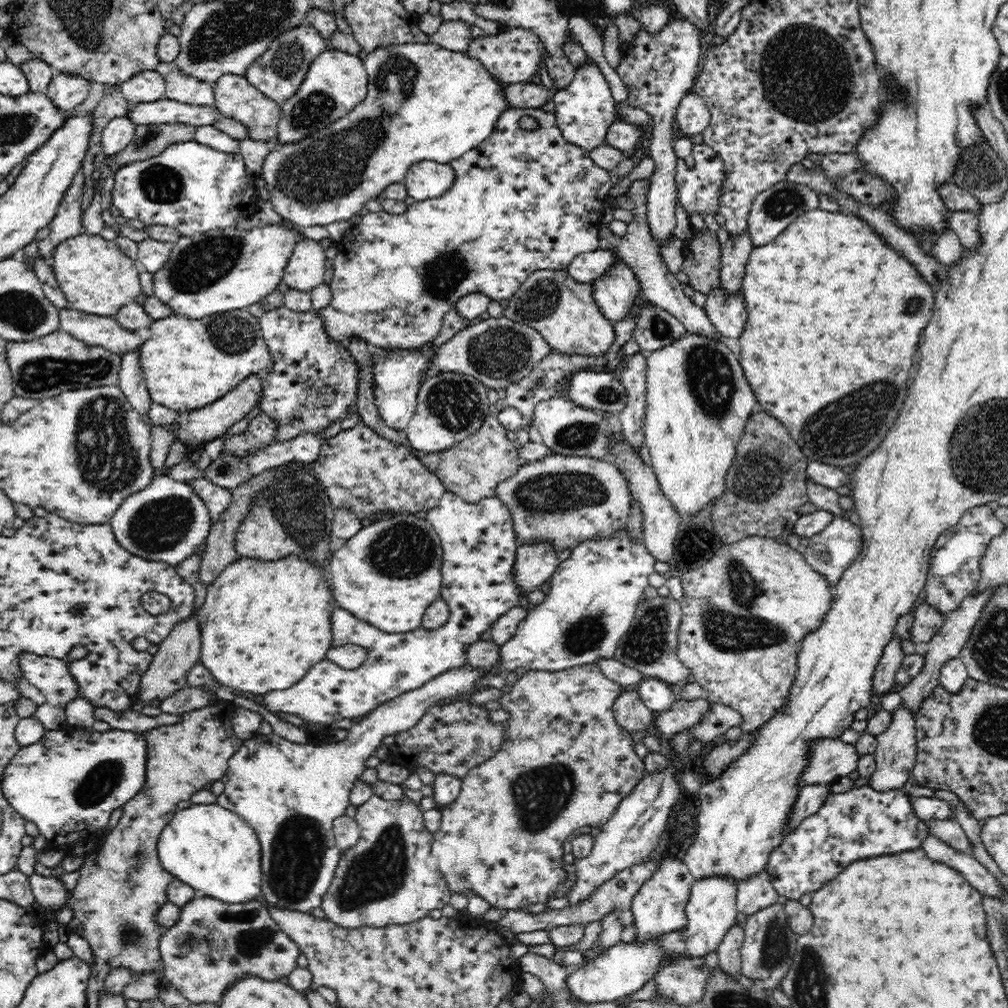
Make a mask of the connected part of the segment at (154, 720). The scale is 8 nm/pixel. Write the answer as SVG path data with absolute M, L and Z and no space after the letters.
M105 706L95 708L94 718L96 721L104 721L114 730L132 731L144 734L152 728L157 728L163 725L174 725L182 721L181 716L163 714L159 716L145 716L141 713L128 708L126 713L116 715L116 713L108 710Z

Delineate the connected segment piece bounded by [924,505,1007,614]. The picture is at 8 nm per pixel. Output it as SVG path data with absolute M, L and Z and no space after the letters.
M990 506L970 508L964 516L950 528L947 528L935 540L931 550L929 569L924 587L926 603L938 611L948 614L960 606L960 602L975 590L980 580L980 561L985 555L990 540L998 536L1007 525L998 520Z

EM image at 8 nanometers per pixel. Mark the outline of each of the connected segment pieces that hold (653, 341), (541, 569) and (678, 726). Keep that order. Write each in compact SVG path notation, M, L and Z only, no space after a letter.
M634 304L627 317L635 318L632 339L645 353L659 349L687 332L675 316L655 305Z
M550 541L526 543L517 548L514 579L520 587L520 607L531 607L527 594L550 580L560 563L558 553Z
M706 696L696 700L679 699L668 710L657 714L654 724L663 735L673 736L698 726L704 714L710 712L710 708L711 703Z

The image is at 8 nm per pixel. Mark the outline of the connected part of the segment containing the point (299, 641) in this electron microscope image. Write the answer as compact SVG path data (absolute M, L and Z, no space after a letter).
M295 554L272 562L241 557L207 586L204 602L196 611L201 636L199 661L217 682L249 698L263 697L272 690L292 688L315 664L326 659L332 642L330 615L334 608L324 568Z

